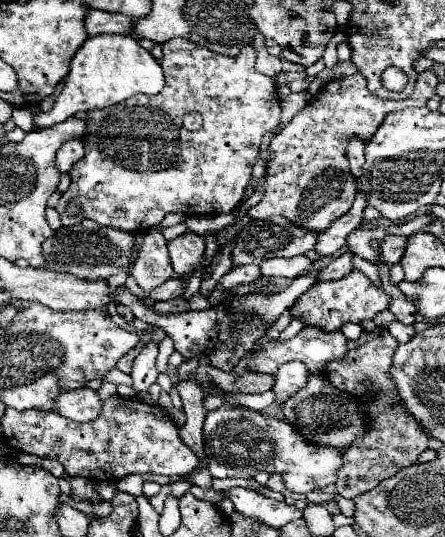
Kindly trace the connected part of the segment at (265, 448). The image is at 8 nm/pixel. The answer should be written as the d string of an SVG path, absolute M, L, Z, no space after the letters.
M231 403L207 413L203 437L205 453L209 457L207 469L213 477L255 477L259 471L281 473L285 477L285 487L301 495L335 483L337 471L343 463L341 453L311 447L301 435L295 435L295 429L289 423Z

